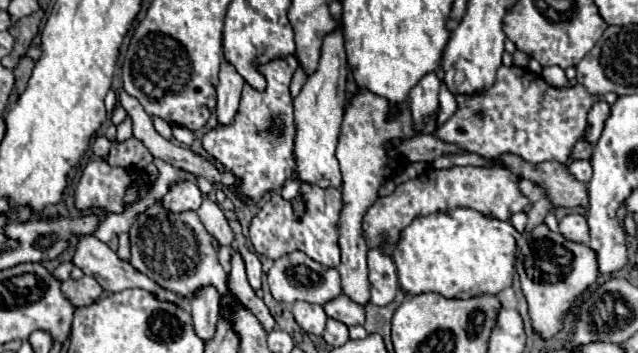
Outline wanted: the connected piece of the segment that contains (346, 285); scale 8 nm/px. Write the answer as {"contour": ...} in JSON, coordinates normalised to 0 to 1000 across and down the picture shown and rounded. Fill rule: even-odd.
{"contour":[[[561,255],[549,295],[542,300],[539,340],[533,357],[527,448],[533,459],[536,487],[536,561],[539,589],[533,612],[533,708],[536,708],[536,748],[530,754],[536,827],[564,867],[574,867],[580,850],[580,793],[577,793],[577,748],[574,748],[574,680],[567,674],[567,612],[592,561],[592,533],[605,510],[605,470],[611,448],[605,436],[608,414],[627,402],[633,391],[649,385],[643,306],[627,300],[621,334],[608,334],[608,289],[577,255]]]}

